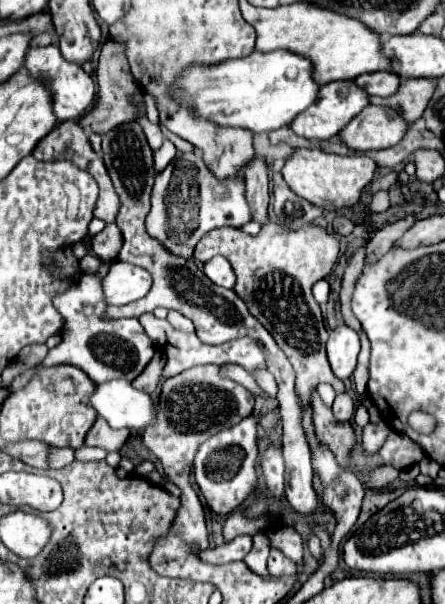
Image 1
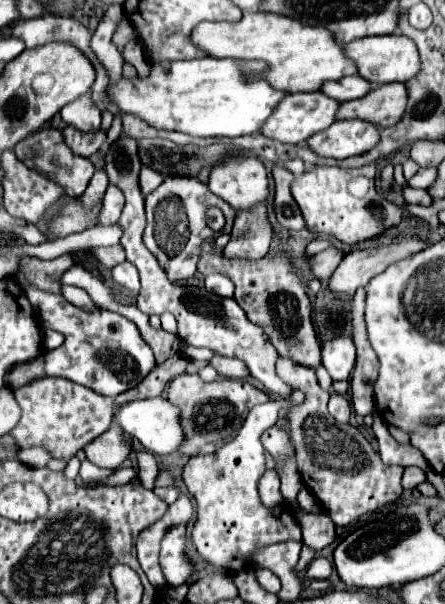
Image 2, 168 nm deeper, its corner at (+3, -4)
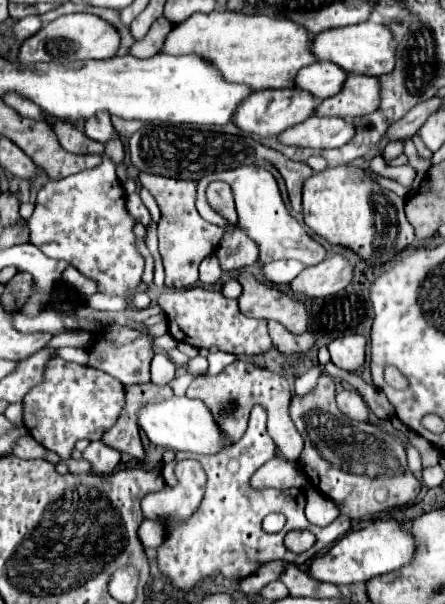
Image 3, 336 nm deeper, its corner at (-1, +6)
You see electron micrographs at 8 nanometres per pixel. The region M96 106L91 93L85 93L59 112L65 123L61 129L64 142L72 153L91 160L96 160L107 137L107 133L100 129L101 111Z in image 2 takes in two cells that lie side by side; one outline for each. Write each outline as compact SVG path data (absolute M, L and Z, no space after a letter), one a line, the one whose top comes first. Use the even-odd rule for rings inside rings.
M85 93L77 100L69 102L60 109L61 120L65 125L76 128L83 133L94 133L99 130L102 120L101 111L92 101L91 93Z
M65 125L62 129L64 142L77 156L96 160L107 137L107 133L99 129L94 133L83 133L72 126Z

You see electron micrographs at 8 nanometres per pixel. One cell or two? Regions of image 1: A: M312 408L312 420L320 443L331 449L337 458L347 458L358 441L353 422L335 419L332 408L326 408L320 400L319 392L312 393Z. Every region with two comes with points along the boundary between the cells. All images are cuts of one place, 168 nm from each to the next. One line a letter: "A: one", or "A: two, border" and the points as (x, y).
A: one

